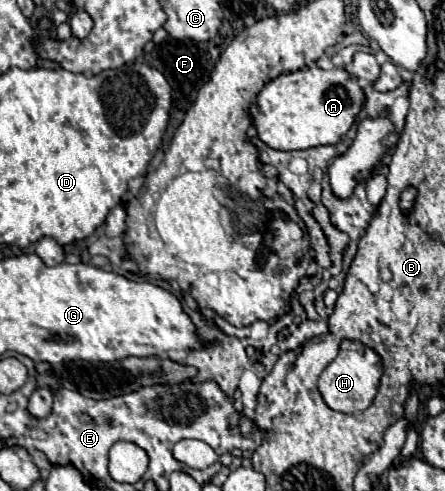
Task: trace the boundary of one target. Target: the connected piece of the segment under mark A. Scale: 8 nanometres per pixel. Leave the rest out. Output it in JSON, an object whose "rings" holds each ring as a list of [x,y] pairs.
{"rings":[[[305,67],[281,73],[273,81],[267,81],[257,95],[257,101],[249,107],[249,113],[257,137],[265,145],[279,151],[293,151],[337,143],[353,125],[363,101],[365,95],[357,85],[357,79],[345,69],[333,67],[331,71],[325,71],[319,67]]]}

